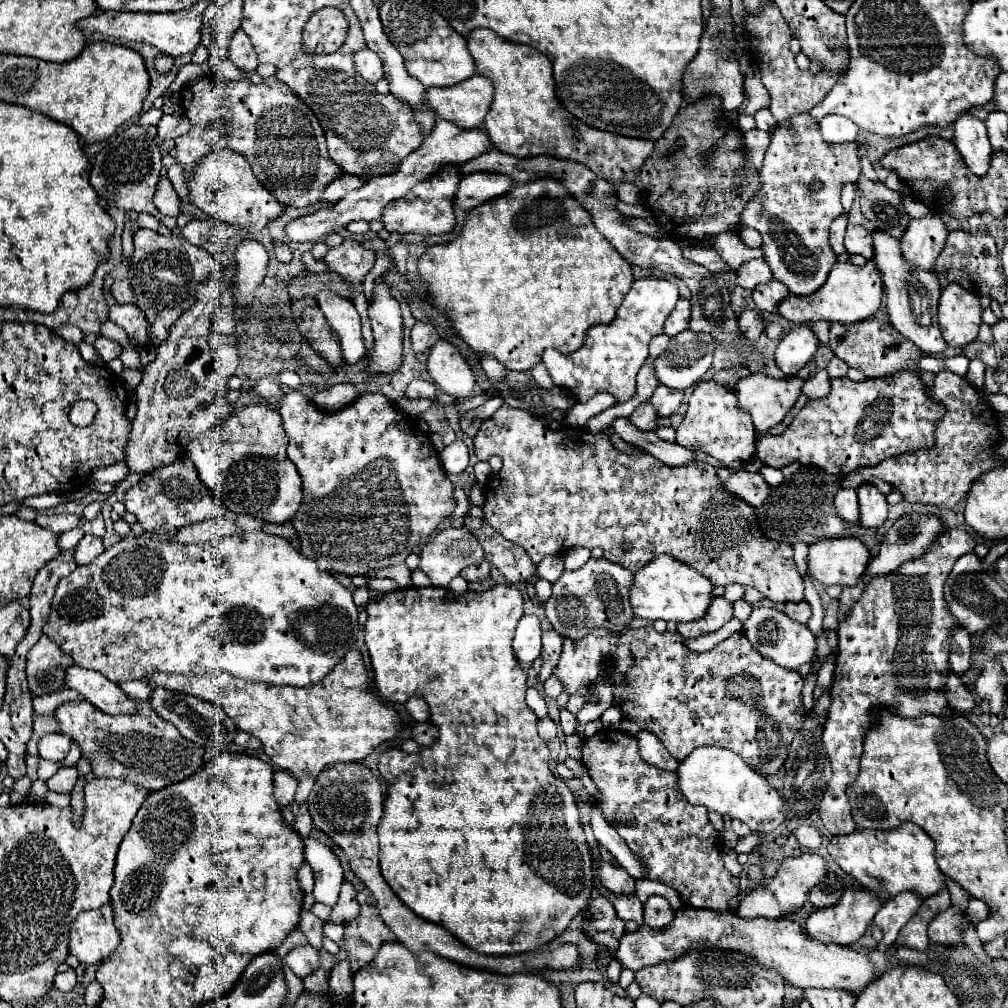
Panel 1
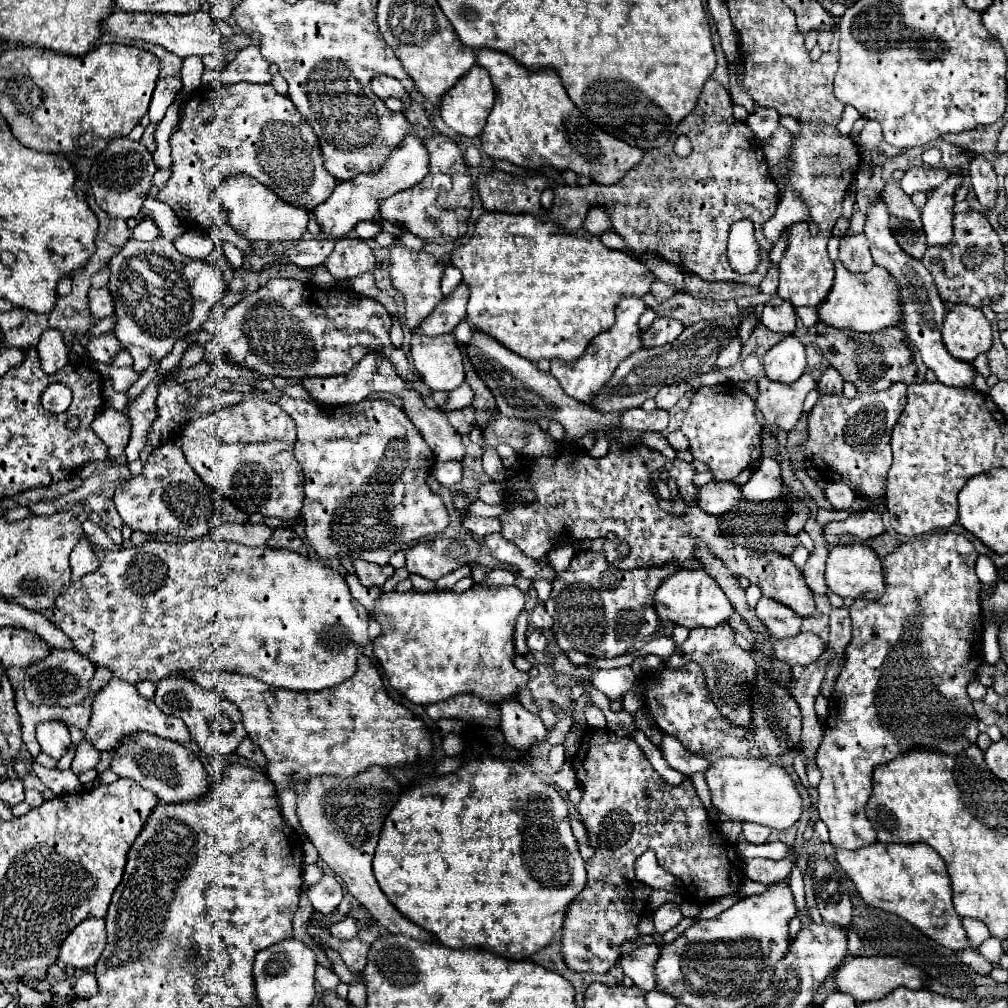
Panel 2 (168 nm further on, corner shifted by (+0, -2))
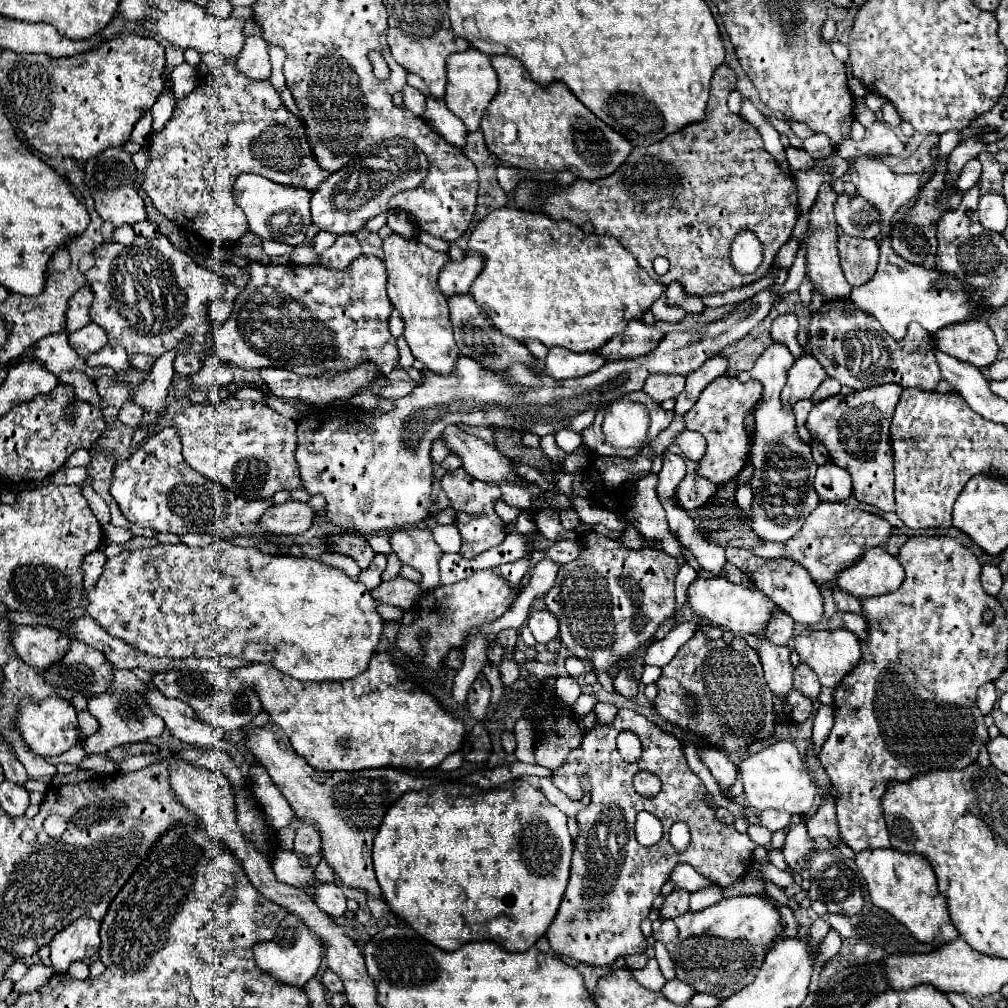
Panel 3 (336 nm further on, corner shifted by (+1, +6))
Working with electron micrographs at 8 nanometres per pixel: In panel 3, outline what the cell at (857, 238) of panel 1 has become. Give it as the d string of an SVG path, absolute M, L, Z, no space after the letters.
M840 236L838 252L844 276L852 286L866 284L876 274L876 264L880 256L876 240Z

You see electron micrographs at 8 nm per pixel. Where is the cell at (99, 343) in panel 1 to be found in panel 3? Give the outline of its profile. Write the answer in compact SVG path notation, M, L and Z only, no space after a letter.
M90 322L84 328L72 332L68 336L68 344L78 352L78 356L88 358L90 354L102 350L108 344L108 338L106 338L106 332L98 324Z

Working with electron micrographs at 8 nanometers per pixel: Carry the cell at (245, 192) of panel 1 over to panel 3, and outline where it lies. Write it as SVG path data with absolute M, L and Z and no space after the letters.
M242 174L234 184L234 200L244 210L250 232L254 232L262 240L276 240L290 246L298 246L304 242L306 230L312 224L308 190L282 186L258 174Z

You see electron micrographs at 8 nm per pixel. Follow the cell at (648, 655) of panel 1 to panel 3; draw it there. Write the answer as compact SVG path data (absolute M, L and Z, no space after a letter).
M792 690L790 696L788 696L788 702L790 702L790 706L792 706L792 720L794 720L796 724L802 724L804 720L808 720L808 718L812 716L812 712L814 712L812 700L804 698L802 692Z

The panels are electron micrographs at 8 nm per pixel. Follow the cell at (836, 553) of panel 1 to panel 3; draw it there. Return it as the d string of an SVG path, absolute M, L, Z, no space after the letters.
M868 548L858 564L840 572L838 576L838 588L852 596L858 596L860 600L890 594L900 588L902 582L902 564L884 548Z

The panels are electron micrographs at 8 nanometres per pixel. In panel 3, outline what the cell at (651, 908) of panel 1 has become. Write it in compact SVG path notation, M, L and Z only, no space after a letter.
M674 888L670 896L666 896L662 908L660 908L660 916L664 918L676 918L680 914L686 914L688 912L688 898L690 898L690 892L688 890L682 890L682 888Z

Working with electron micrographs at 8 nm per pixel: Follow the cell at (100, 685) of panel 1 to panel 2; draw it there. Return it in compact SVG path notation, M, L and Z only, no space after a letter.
M111 678L105 686L101 686L95 696L93 696L93 704L91 704L91 710L93 710L93 720L89 722L89 726L85 728L85 736L83 740L93 744L93 748L97 748L97 752L103 752L103 750L113 750L117 746L117 740L123 736L123 734L131 734L131 732L149 732L149 734L155 734L155 736L161 736L161 738L169 738L169 740L175 740L179 744L189 744L191 742L191 736L189 736L189 730L187 726L175 718L175 716L167 716L163 714L155 704L153 700L147 700L147 698L141 698L135 690L133 684L125 684L121 682L119 678Z

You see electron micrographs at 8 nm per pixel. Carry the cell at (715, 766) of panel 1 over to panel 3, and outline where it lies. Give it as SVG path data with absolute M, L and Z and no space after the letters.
M776 742L762 748L756 756L748 756L744 762L740 762L738 772L744 778L746 800L756 810L774 808L800 816L804 812L810 812L814 806L816 782L794 742Z

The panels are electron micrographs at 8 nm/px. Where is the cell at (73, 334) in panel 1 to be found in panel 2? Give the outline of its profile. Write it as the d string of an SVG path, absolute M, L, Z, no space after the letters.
M49 330L41 334L41 340L37 344L39 350L39 358L41 358L41 368L47 374L53 374L57 370L61 370L67 364L67 344L65 338L61 336L61 332L57 330Z

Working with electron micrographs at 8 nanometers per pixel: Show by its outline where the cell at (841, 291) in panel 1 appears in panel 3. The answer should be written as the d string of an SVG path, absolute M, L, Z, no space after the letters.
M886 236L884 250L880 252L878 272L874 274L874 278L868 284L854 288L850 298L860 310L872 314L894 340L902 340L906 336L910 322L920 322L930 334L934 334L950 324L982 318L984 314L980 314L976 308L980 306L980 308L988 310L988 304L976 302L972 298L974 290L978 290L978 288L970 286L968 282L964 282L956 276L948 276L944 272L938 272L936 268L928 270L924 266L914 266L914 264L902 260L892 250L890 236Z

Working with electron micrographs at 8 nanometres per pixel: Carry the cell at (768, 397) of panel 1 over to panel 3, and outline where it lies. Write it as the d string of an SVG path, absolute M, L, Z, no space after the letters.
M804 354L800 360L796 360L788 372L788 382L782 390L782 402L786 406L796 404L798 400L812 398L812 394L818 390L818 386L828 378L820 362L812 354Z

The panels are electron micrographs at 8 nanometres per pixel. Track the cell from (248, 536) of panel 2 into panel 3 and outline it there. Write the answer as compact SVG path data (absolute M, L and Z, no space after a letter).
M288 500L284 504L270 506L260 524L272 534L302 534L306 532L316 518L316 510L304 502Z

